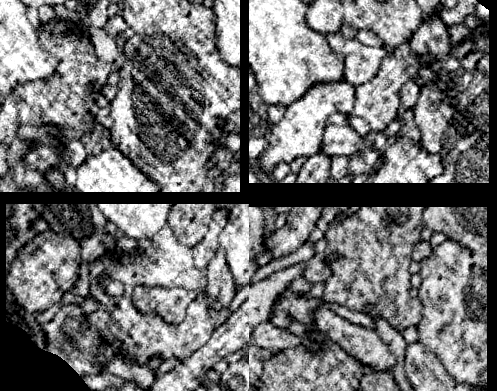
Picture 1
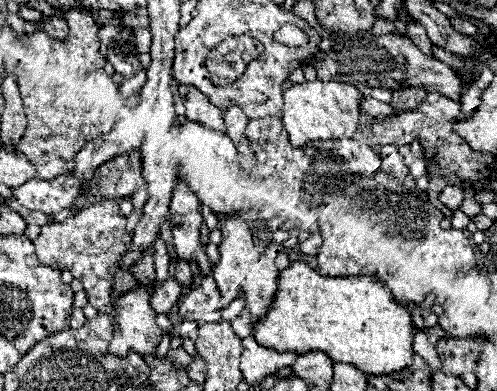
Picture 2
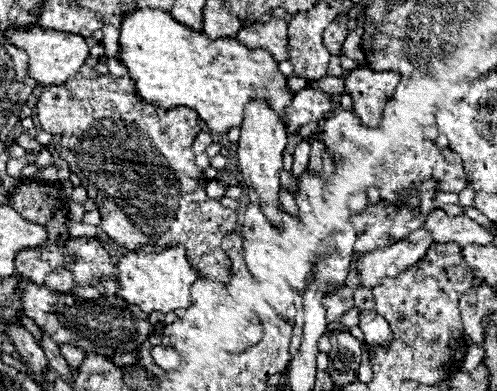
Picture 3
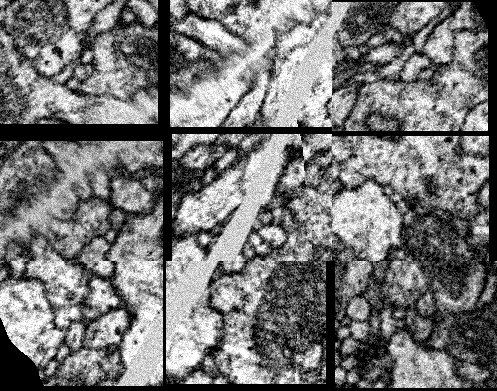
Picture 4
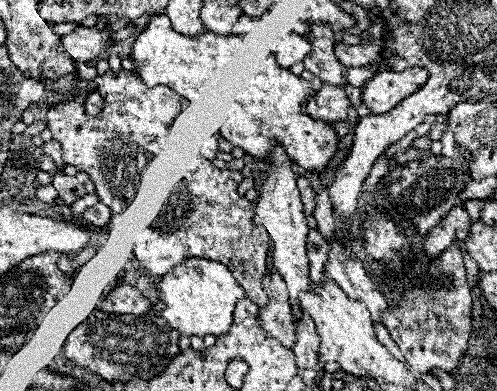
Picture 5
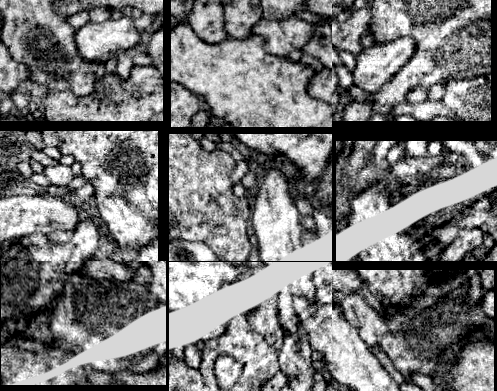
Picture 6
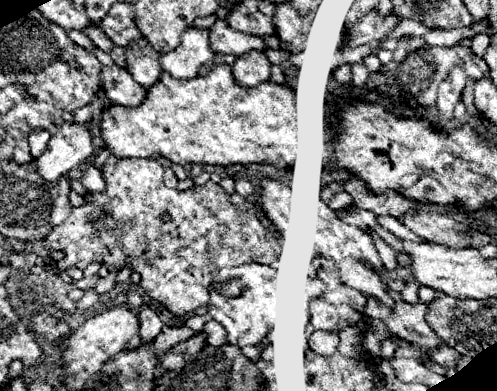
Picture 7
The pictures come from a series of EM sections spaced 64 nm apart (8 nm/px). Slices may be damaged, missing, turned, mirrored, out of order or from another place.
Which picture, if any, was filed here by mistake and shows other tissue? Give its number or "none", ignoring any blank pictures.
none

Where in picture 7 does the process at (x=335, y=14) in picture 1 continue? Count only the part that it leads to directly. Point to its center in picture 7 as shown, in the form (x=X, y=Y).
(x=143, y=60)

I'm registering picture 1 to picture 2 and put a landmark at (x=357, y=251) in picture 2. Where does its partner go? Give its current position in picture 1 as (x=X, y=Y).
(x=213, y=82)

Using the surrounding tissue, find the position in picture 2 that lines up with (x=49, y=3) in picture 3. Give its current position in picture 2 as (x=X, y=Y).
(x=480, y=362)

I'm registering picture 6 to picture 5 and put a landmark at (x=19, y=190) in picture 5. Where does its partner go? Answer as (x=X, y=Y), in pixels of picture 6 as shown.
(x=4, y=172)

